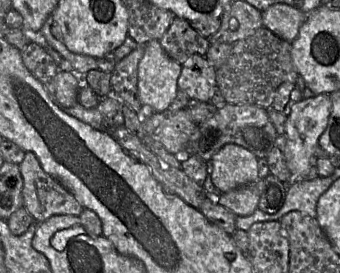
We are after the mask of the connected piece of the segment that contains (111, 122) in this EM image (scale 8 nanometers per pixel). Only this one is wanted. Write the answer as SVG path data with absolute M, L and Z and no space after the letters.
M114 94L101 99L96 107L90 109L84 108L78 102L73 107L64 107L59 101L54 104L64 113L97 130L110 131L124 124L121 98Z

